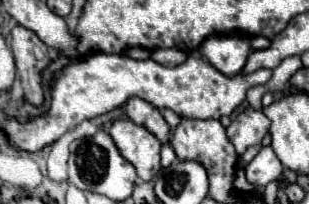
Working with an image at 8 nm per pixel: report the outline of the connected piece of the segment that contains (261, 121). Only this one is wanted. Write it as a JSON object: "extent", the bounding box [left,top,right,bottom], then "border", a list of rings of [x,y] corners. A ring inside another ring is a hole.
{"extent":[227,109,271,155],"border":[[[247,109],[239,113],[227,127],[227,137],[233,143],[237,155],[243,155],[247,147],[261,145],[261,139],[267,135],[269,125],[271,121],[263,115],[263,111]]]}

